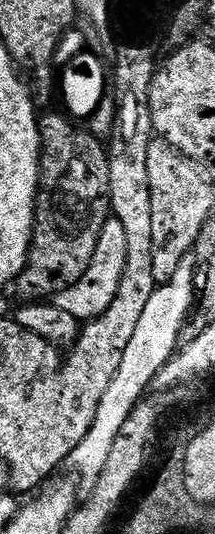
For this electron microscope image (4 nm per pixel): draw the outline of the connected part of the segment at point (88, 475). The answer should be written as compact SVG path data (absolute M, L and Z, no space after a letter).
M188 258L179 263L173 278L158 285L153 298L149 298L141 314L141 322L137 322L137 330L125 350L125 358L121 358L121 366L117 374L113 374L113 382L109 382L109 390L105 390L101 406L97 406L97 418L93 418L89 434L85 434L77 450L73 450L70 467L75 467L76 474L87 486L94 486L101 470L105 470L105 462L109 462L109 453L113 450L113 442L117 442L117 434L121 434L121 426L125 426L136 404L144 399L143 391L146 393L150 389L157 370L161 370L161 366L165 366L165 362L169 362L180 347L179 335L184 335L196 300L195 261Z

